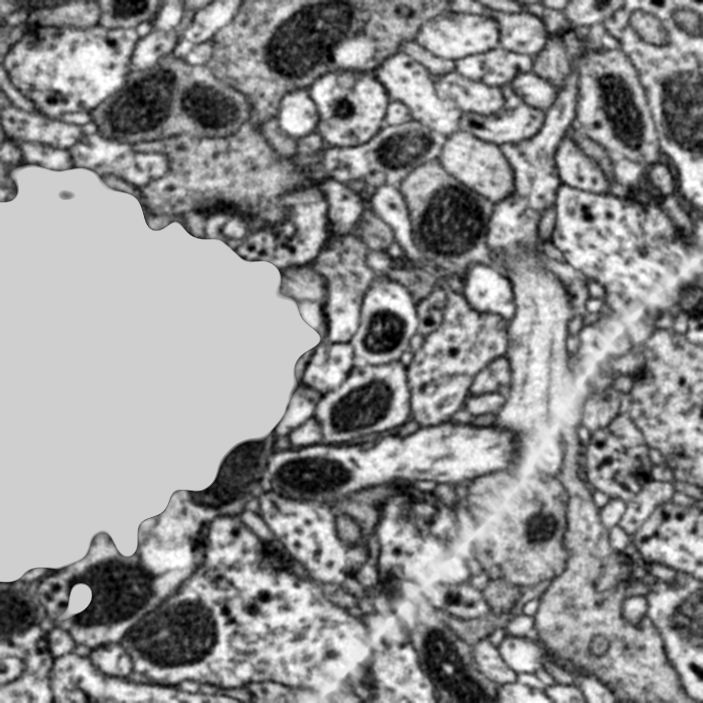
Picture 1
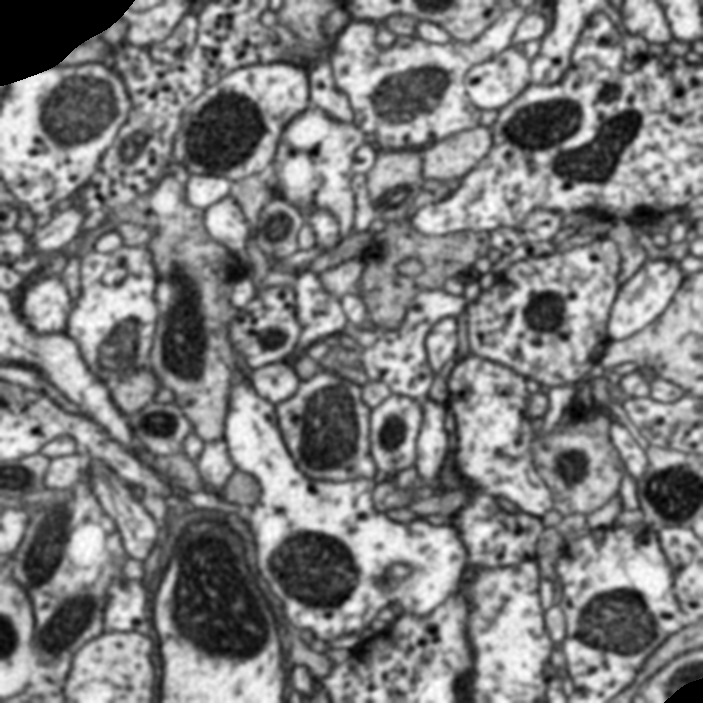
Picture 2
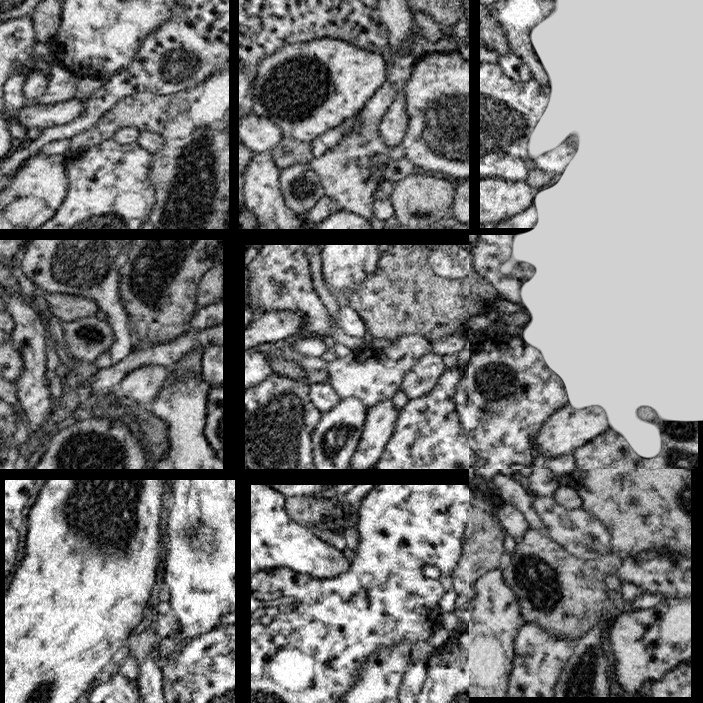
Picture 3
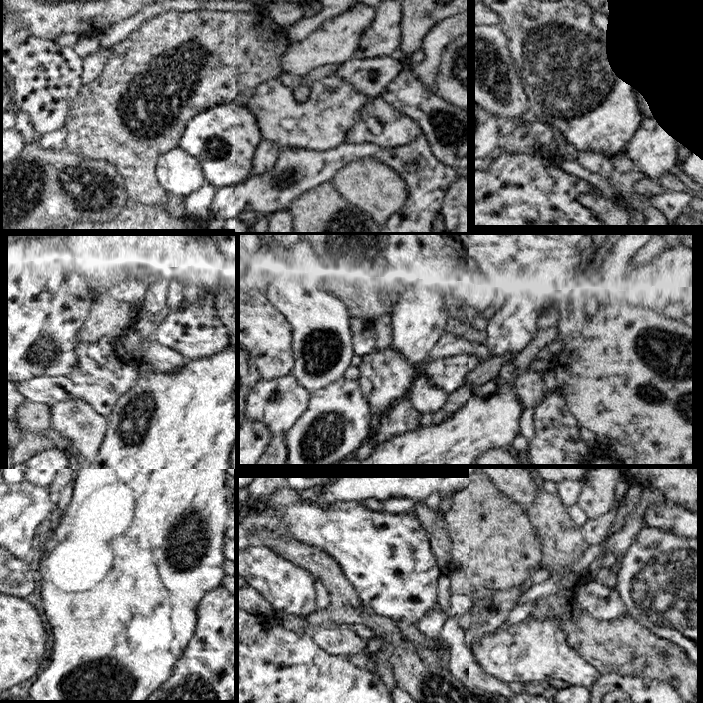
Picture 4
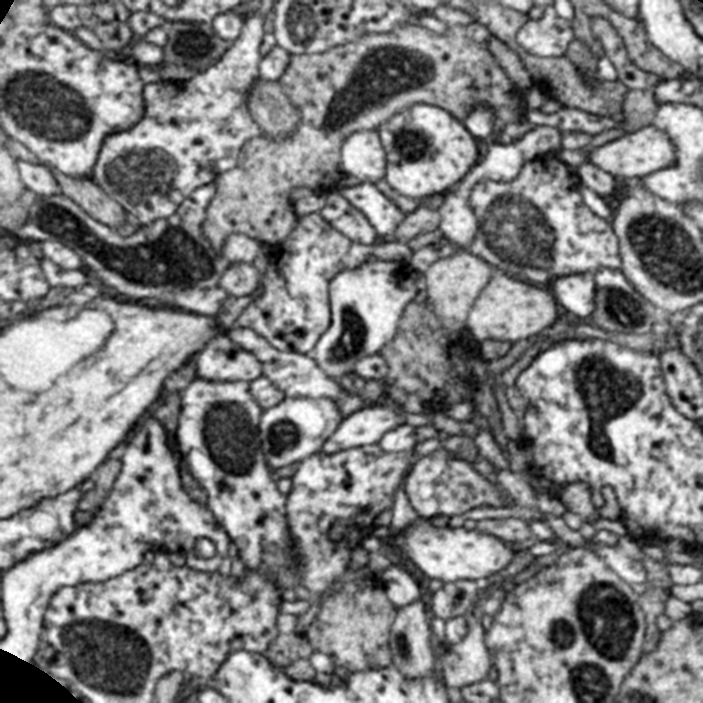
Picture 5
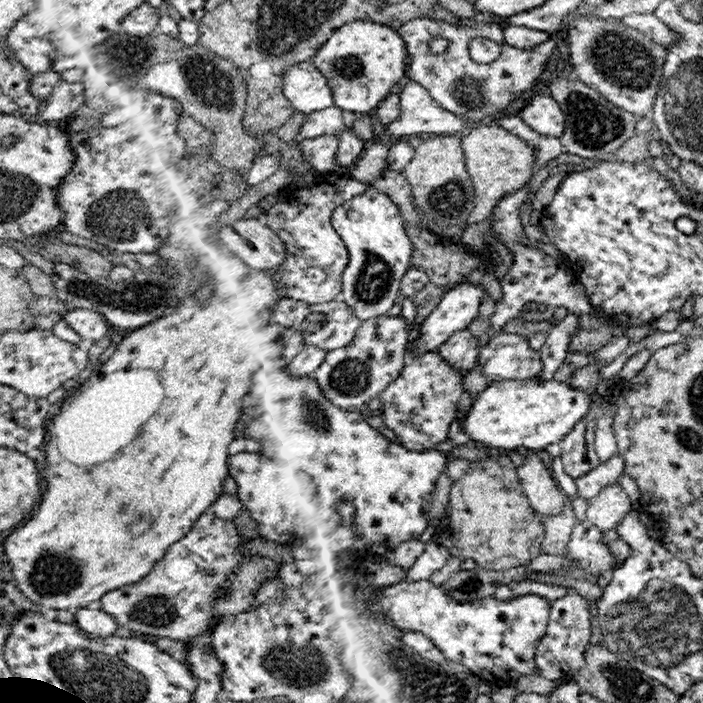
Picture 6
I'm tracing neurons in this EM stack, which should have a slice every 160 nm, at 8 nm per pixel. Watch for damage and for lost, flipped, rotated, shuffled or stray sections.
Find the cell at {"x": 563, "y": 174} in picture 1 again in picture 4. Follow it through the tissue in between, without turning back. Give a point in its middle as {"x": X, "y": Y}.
{"x": 460, "y": 140}

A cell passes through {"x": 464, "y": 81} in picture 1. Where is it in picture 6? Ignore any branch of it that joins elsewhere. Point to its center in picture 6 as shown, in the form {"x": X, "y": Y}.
{"x": 473, "y": 90}

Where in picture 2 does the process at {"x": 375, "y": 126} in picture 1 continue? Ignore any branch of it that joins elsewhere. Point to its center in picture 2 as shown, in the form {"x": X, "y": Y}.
{"x": 233, "y": 129}

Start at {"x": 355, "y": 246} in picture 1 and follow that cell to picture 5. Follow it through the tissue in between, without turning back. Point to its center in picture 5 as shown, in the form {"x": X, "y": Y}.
{"x": 293, "y": 314}

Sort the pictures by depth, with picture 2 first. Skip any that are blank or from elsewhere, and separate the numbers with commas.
2, 3, 5, 6, 4, 1

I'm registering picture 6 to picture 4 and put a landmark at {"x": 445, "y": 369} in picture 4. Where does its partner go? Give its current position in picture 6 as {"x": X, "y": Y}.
{"x": 486, "y": 346}

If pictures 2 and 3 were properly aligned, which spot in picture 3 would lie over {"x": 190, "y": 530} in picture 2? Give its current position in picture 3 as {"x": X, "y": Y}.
{"x": 85, "y": 446}

